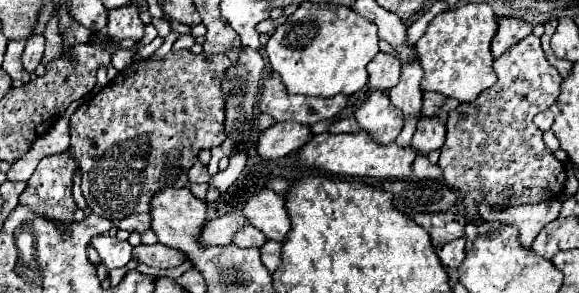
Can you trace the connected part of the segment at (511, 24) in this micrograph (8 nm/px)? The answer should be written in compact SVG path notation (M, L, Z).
M500 19L500 27L496 37L492 39L492 57L498 59L506 49L510 49L514 43L518 43L520 39L524 39L528 35L528 31L532 31L532 25L518 21L518 19Z

